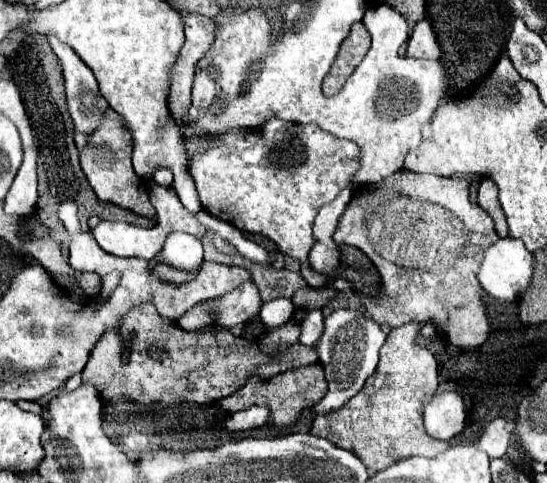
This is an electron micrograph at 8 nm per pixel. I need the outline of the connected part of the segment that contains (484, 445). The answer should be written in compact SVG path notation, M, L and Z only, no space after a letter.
M496 418L486 428L478 440L478 448L486 452L490 458L502 458L510 444L510 432L506 430L506 420Z

